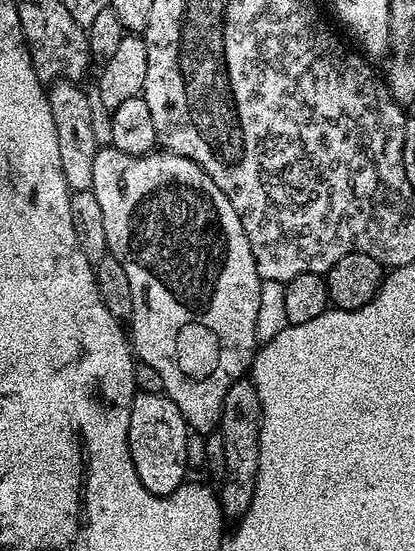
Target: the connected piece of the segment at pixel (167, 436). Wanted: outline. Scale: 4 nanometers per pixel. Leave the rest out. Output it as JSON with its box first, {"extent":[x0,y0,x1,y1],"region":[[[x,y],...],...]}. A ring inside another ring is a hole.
{"extent":[129,393,190,497],"region":[[[134,393],[131,403],[131,423],[129,424],[129,450],[131,451],[131,463],[135,463],[135,475],[139,475],[139,483],[143,483],[147,491],[165,497],[186,484],[185,473],[187,474],[189,469],[187,439],[190,432],[177,404],[164,393]]]}

